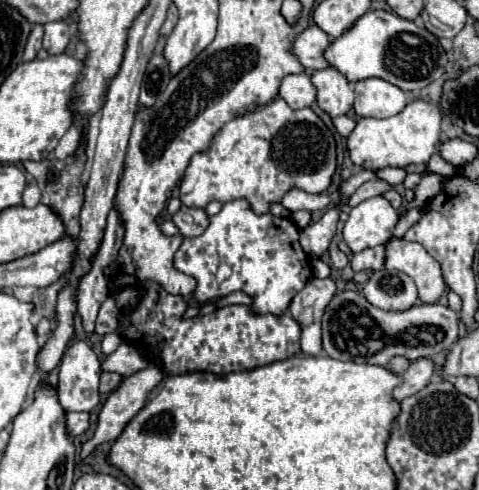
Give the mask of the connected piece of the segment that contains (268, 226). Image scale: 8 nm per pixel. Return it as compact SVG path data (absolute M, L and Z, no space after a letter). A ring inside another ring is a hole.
M238 199L224 203L222 211L210 217L208 229L192 239L184 239L174 255L174 267L198 281L194 299L206 303L216 297L224 297L232 291L248 293L254 303L256 313L280 315L288 309L290 299L304 287L312 277L310 259L300 247L298 227L284 217L274 217L272 213L254 213L248 201ZM226 263L232 275L224 281L216 281L218 267Z

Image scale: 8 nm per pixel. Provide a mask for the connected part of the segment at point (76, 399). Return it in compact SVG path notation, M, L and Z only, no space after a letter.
M74 341L62 357L58 371L58 401L66 413L90 411L100 403L100 359L84 343Z

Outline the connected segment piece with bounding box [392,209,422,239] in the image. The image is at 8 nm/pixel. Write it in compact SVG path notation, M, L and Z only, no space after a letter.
M412 209L412 211L408 211L400 221L398 221L398 225L396 225L396 229L394 229L394 233L392 233L392 237L396 237L396 239L400 239L400 237L404 237L404 233L420 219L420 209Z

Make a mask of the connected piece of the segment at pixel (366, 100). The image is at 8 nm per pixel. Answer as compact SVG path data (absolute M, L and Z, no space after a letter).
M364 79L354 85L354 111L360 117L386 119L406 107L406 93L384 79Z

